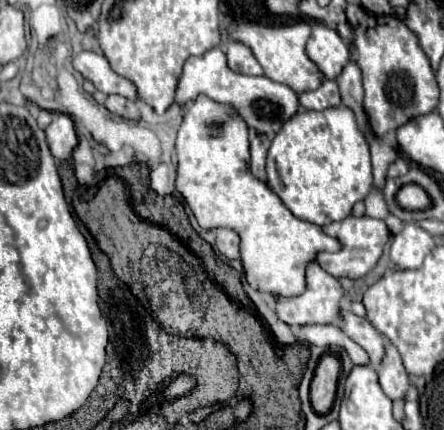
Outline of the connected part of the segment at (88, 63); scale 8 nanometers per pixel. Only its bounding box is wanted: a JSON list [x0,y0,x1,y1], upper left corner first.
[73,51,139,101]

